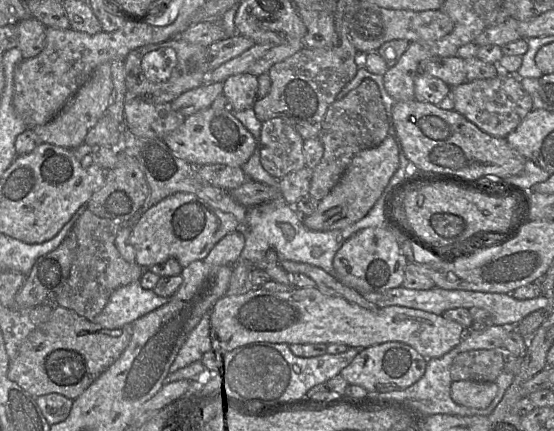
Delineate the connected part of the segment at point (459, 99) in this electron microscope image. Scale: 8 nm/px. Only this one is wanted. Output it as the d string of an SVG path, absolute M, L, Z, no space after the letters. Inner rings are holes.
M502 71L494 78L474 80L451 87L449 94L453 99L455 111L483 132L500 138L506 138L534 109L532 98L523 89L517 75Z

